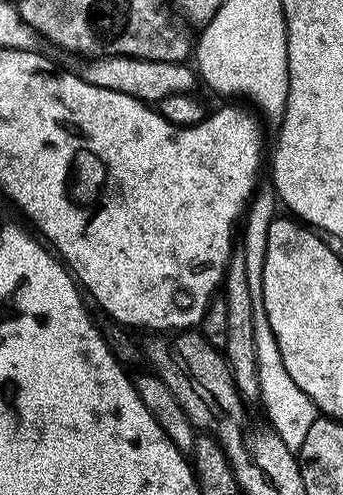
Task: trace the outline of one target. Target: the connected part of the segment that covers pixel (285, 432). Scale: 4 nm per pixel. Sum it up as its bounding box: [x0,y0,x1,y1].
[250,260,320,452]

